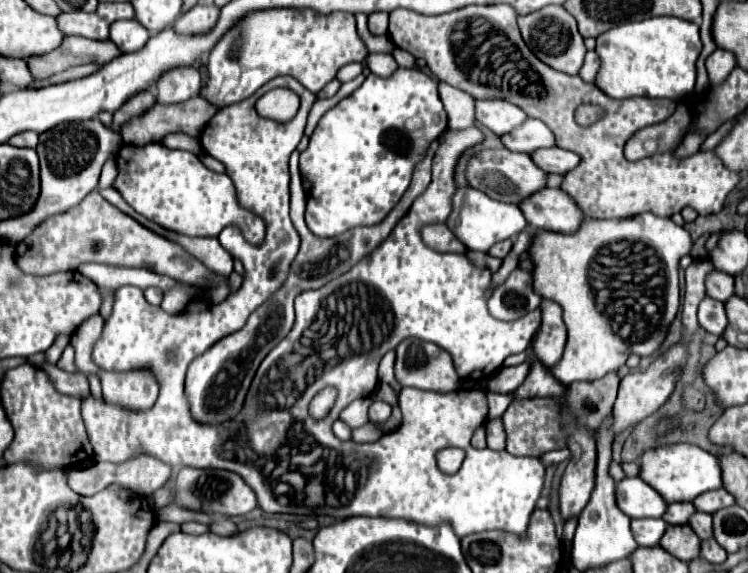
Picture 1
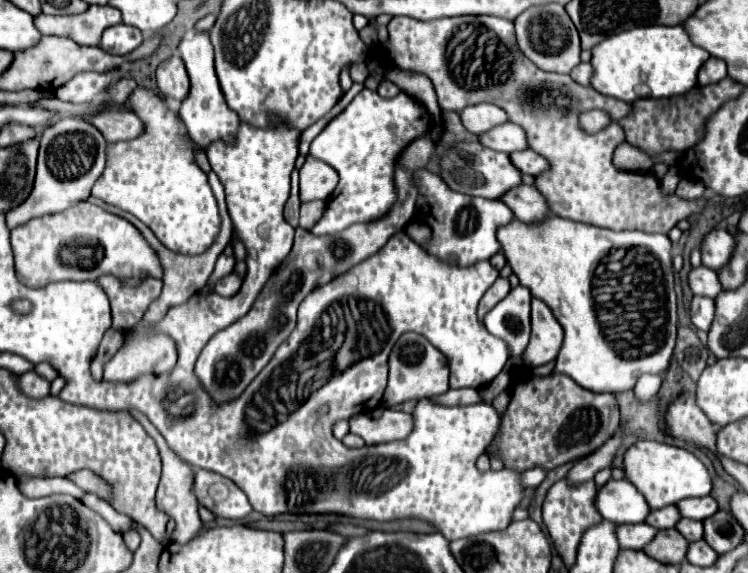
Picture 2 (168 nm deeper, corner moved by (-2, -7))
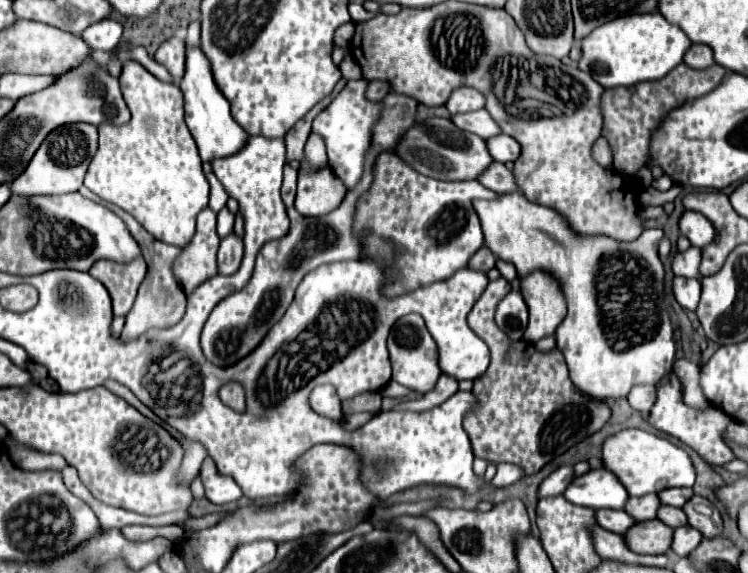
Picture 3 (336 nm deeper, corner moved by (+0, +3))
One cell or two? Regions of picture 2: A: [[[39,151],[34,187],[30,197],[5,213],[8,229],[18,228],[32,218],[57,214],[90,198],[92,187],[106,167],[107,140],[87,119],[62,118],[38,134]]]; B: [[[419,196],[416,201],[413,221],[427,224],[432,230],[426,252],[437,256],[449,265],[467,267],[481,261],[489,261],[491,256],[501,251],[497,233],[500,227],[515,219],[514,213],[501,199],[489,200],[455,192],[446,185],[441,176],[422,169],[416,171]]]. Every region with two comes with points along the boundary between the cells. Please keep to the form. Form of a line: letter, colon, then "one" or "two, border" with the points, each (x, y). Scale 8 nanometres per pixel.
A: one
B: one

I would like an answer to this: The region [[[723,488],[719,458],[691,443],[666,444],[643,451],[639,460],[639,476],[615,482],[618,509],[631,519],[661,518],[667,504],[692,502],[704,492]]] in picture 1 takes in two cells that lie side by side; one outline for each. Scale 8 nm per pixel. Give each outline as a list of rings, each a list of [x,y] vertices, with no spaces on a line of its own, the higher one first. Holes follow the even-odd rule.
[[[691,443],[666,444],[643,451],[639,460],[639,476],[662,496],[666,504],[692,502],[704,492],[723,488],[719,458]]]
[[[640,476],[626,477],[615,482],[615,500],[618,509],[631,519],[661,518],[667,504],[655,489]]]

